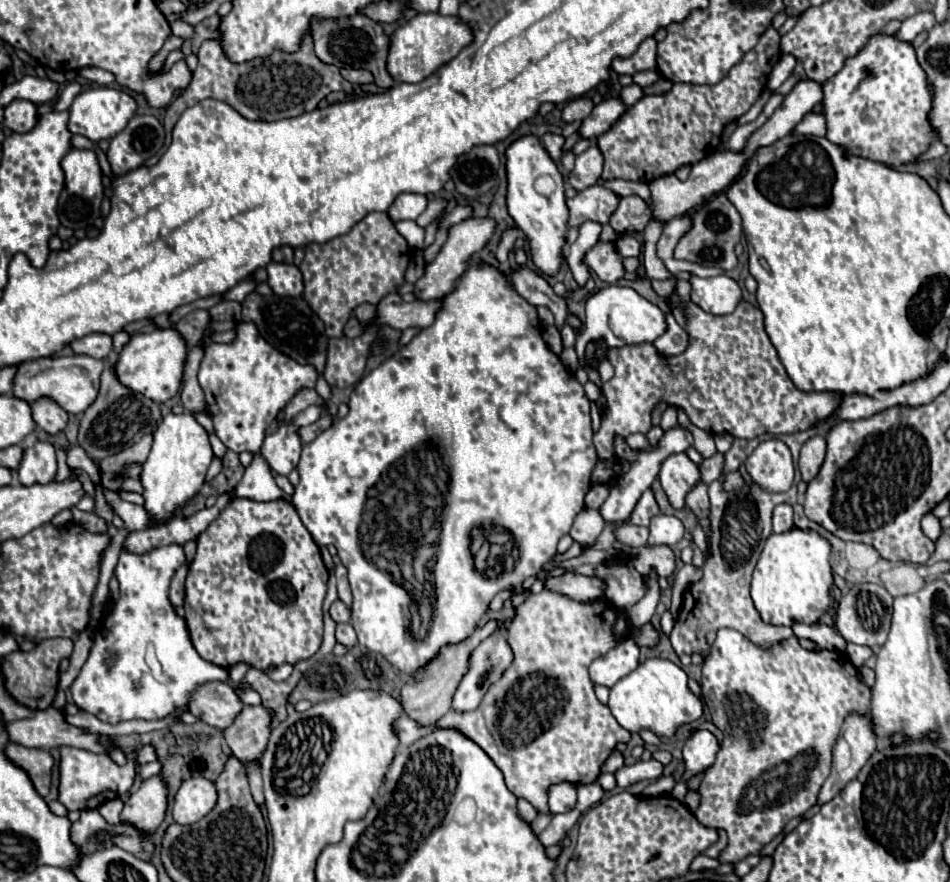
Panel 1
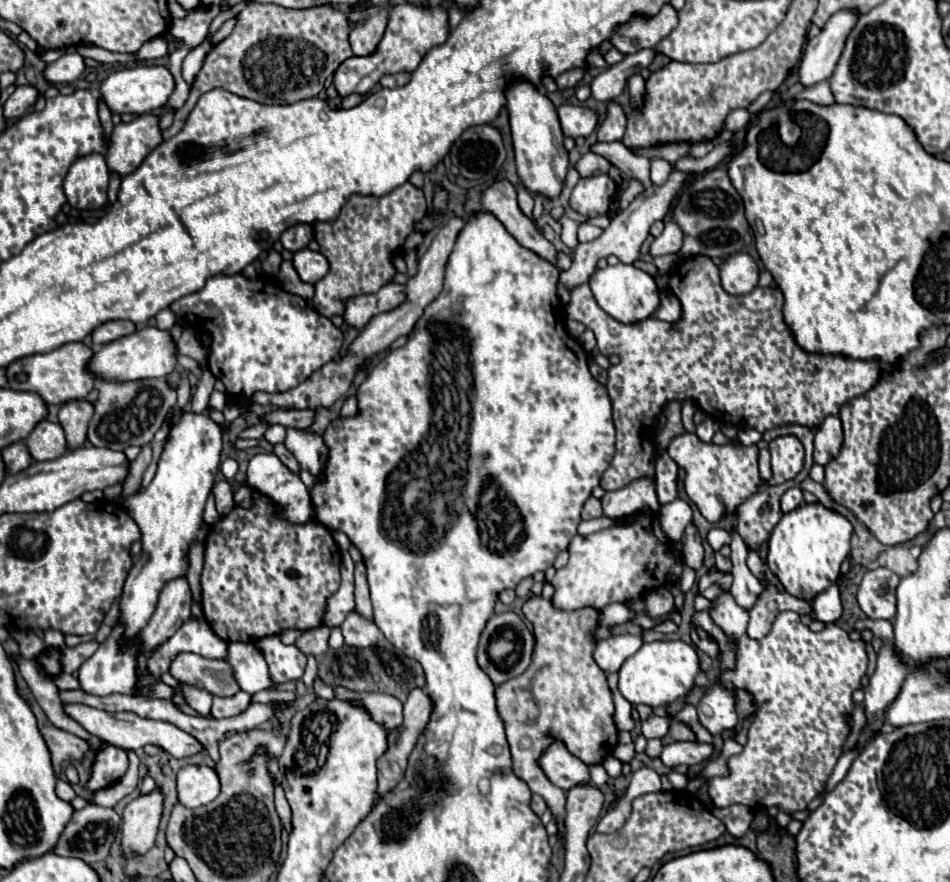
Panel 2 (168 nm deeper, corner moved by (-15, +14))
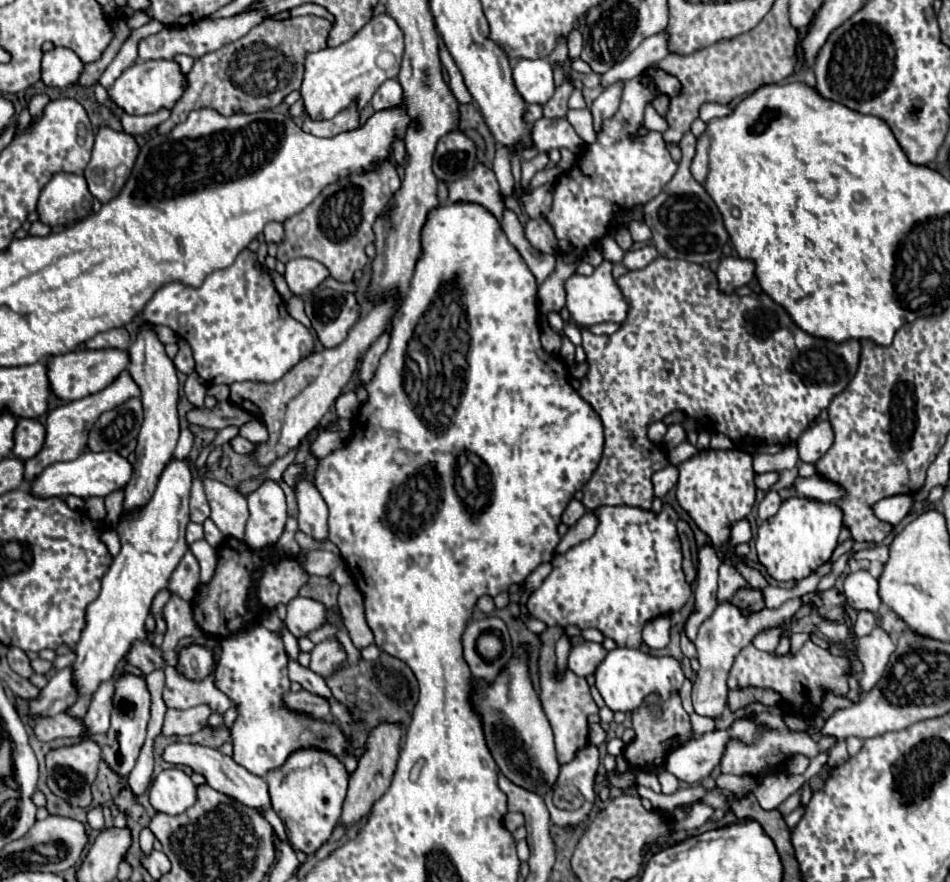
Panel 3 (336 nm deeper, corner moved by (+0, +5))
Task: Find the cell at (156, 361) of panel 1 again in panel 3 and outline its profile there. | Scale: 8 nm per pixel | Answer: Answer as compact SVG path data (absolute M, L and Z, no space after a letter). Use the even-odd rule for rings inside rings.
M81 349L65 353L61 357L51 357L47 365L49 365L49 383L53 385L53 395L65 401L75 401L109 387L129 367L129 353L123 349L99 349L99 351Z

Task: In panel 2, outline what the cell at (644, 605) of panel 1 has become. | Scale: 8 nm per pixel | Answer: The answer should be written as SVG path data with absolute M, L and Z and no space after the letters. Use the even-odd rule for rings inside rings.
M634 634L610 636L600 640L594 648L594 660L604 672L618 672L628 656L632 656L642 646L642 638Z

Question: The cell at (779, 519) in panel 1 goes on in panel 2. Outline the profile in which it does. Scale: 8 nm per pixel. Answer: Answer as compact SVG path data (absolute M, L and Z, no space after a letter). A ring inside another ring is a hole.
M798 486L784 492L784 496L782 496L782 512L790 512L790 510L802 506L802 504L804 504L804 498L802 498L802 490Z

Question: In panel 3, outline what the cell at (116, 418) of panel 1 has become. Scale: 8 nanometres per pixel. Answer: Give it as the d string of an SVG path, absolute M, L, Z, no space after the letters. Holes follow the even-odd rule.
M133 397L113 411L101 413L89 431L89 451L121 451L129 441L139 437L143 423L141 399Z

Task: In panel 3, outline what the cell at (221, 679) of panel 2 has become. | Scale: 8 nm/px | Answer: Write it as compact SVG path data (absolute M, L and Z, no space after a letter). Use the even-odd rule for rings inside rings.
M135 641L127 653L127 659L131 665L139 667L145 675L153 673L155 669L165 669L165 659L159 647L145 643L145 641Z

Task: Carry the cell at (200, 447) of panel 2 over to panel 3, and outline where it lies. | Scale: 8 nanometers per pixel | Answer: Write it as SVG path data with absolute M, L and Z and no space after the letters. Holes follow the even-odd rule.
M173 457L163 469L153 497L143 507L119 515L115 531L121 539L121 551L101 581L99 597L87 609L87 625L81 633L81 641L75 645L77 659L73 663L73 677L79 699L77 705L67 709L71 717L83 719L85 709L89 707L89 697L95 693L99 683L109 681L117 663L135 641L147 639L145 619L149 615L151 601L161 589L169 587L171 573L189 549L185 541L185 529L189 523L191 483L191 461L187 457Z

